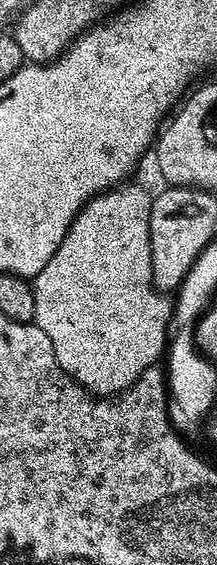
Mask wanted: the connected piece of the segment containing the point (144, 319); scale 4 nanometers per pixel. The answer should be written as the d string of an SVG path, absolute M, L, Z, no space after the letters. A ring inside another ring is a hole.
M118 186L110 188L108 192L102 192L100 196L90 198L79 210L79 214L71 222L63 242L59 242L59 250L39 270L37 276L32 277L31 283L35 294L35 314L33 320L51 338L51 350L55 350L55 358L59 366L72 378L76 384L80 384L86 392L98 397L108 398L116 396L119 392L133 385L141 377L143 370L154 367L158 363L157 359L162 359L167 348L167 333L171 328L171 300L168 295L158 292L153 284L151 274L151 252L149 242L149 205L151 203L150 193L145 193L141 188L129 188L130 186Z

